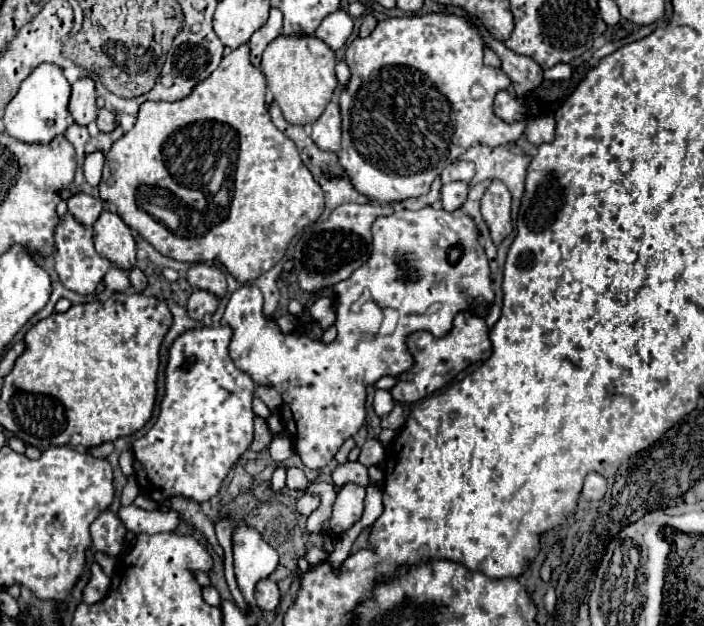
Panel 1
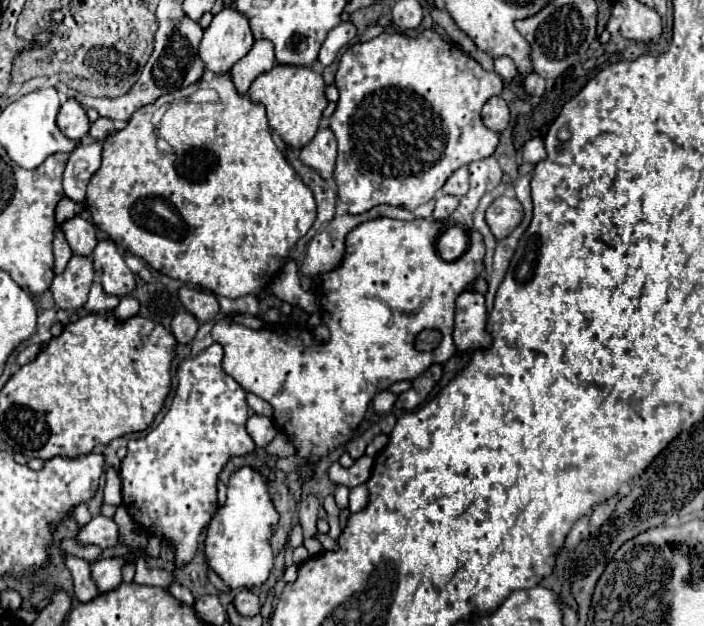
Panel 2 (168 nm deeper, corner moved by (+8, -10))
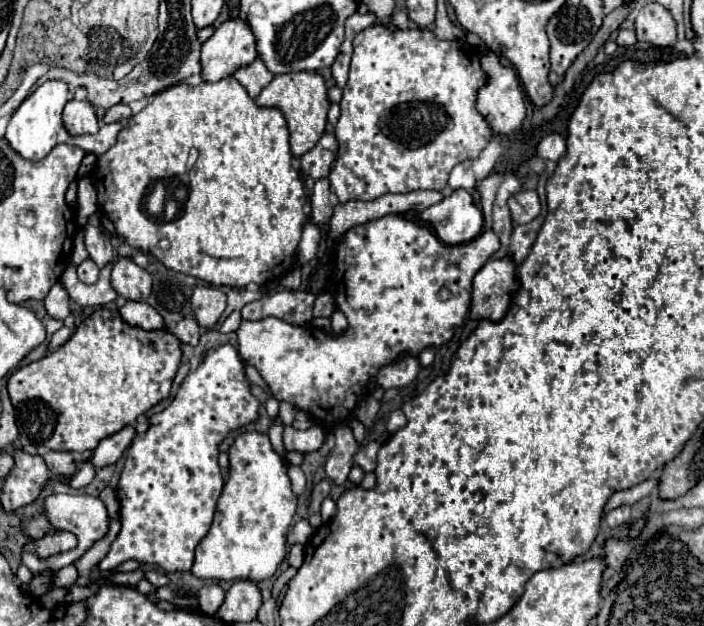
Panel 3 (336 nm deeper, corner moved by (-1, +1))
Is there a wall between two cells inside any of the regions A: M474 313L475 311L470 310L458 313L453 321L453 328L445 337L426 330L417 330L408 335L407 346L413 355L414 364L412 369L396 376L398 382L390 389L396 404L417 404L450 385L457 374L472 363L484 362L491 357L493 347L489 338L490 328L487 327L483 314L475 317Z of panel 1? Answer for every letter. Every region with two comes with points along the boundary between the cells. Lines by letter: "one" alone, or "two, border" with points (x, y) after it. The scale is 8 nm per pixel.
A: one

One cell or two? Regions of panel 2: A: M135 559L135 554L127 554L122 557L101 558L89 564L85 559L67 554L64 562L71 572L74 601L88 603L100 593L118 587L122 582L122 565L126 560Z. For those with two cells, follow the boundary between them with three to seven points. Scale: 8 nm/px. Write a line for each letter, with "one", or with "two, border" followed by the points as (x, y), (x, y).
A: two, border (91, 564), (90, 575), (100, 592)

